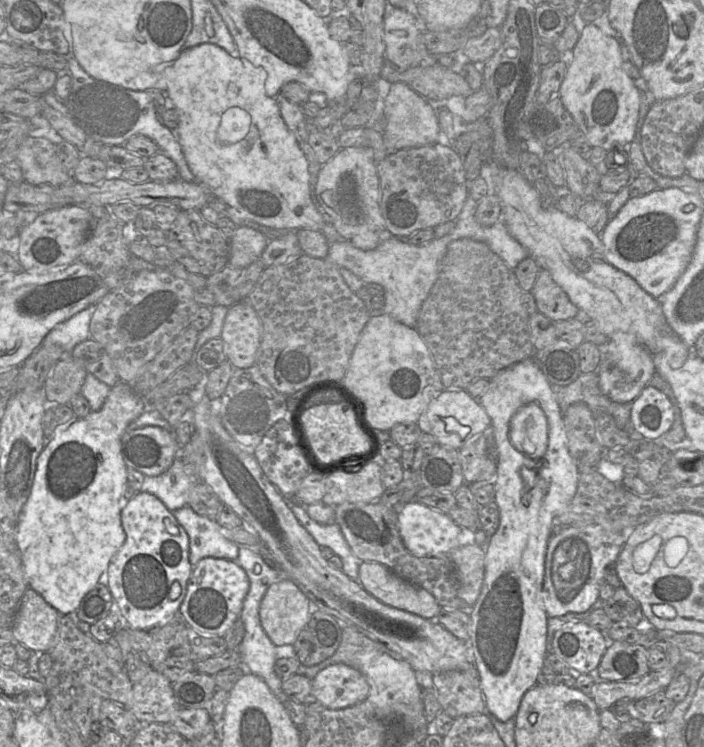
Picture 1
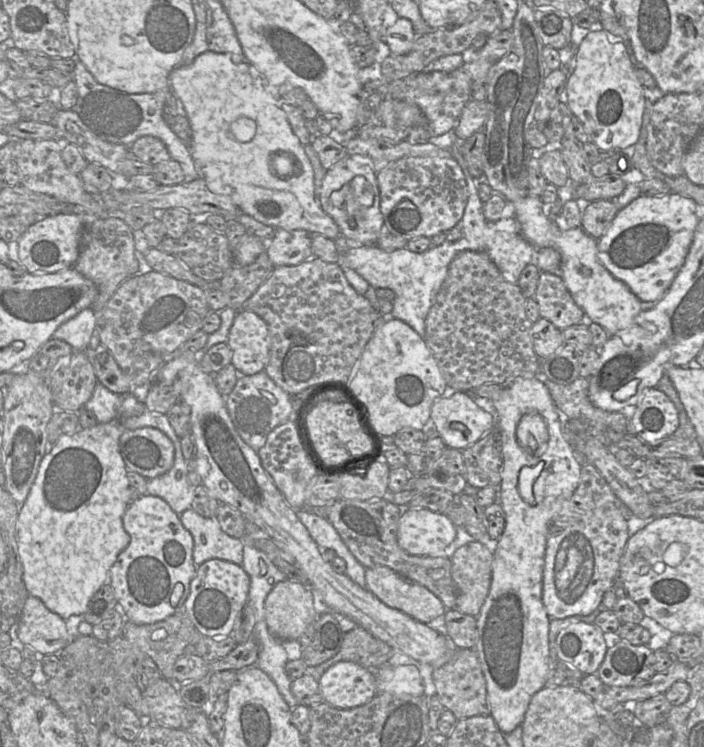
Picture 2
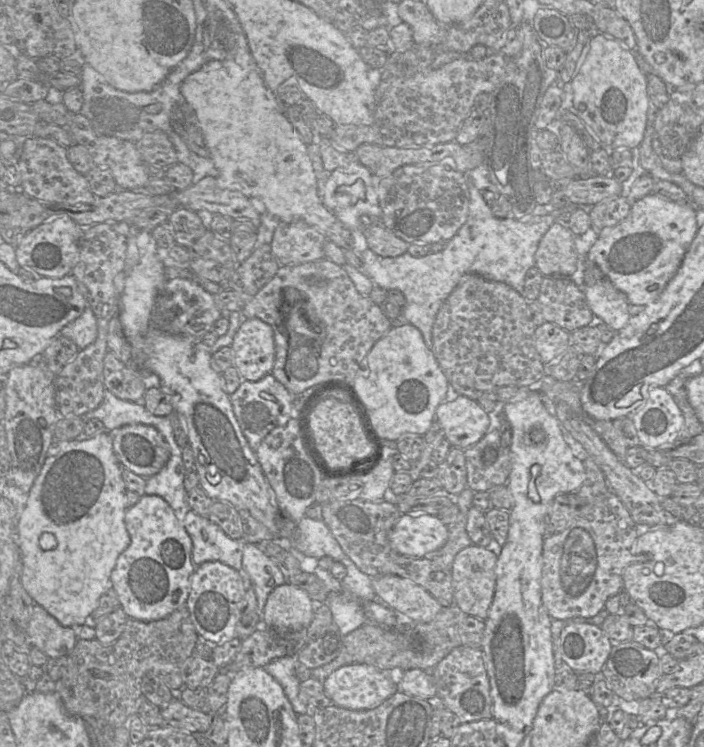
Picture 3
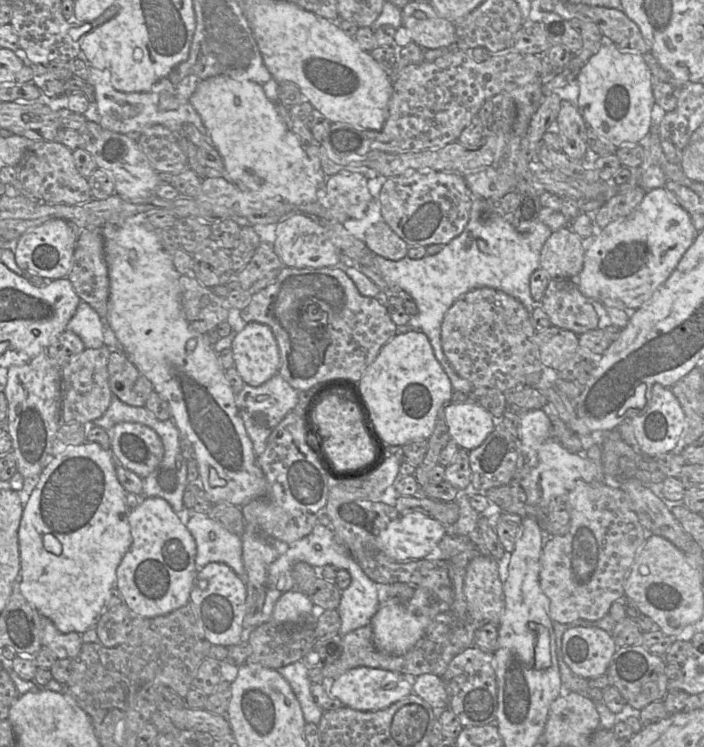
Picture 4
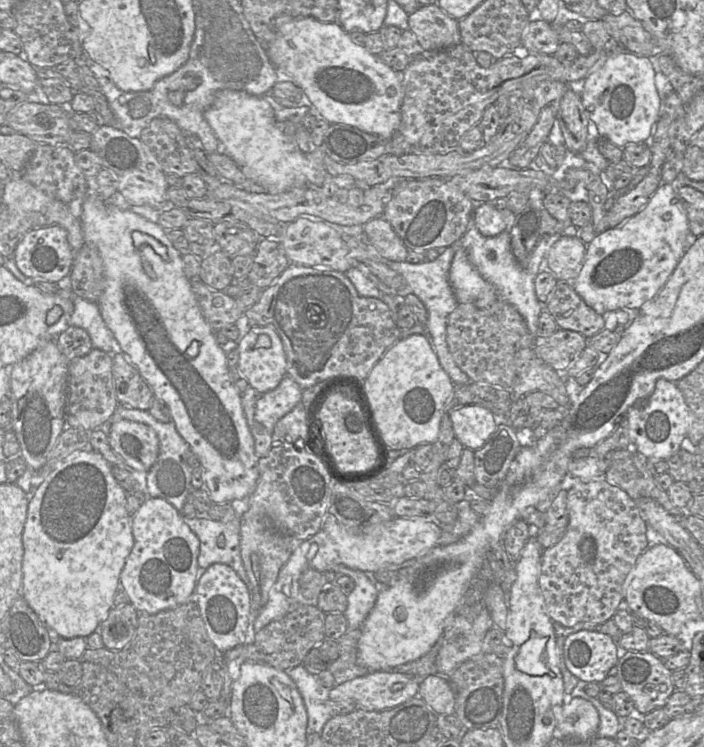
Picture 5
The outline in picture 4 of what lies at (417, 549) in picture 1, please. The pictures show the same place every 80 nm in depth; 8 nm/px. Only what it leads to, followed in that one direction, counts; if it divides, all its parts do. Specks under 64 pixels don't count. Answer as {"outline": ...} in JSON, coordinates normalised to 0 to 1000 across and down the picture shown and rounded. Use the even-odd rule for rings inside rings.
{"outline":[[[598,687],[568,689],[537,718],[537,734],[565,752],[611,747],[632,715],[622,696]]]}

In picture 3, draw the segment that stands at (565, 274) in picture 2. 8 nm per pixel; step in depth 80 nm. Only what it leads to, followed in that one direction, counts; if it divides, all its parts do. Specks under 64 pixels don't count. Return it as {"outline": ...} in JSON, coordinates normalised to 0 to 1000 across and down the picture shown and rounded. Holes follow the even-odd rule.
{"outline":[[[832,369],[832,376],[827,373],[827,386],[847,426],[874,443],[889,436],[896,424],[892,416],[895,407],[862,372],[842,375]]]}

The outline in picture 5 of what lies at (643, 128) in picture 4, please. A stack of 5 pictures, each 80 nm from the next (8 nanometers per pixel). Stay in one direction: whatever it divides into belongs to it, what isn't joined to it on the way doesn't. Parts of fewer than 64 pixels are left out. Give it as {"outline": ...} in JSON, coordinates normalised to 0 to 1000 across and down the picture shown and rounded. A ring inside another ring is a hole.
{"outline":[[[889,66],[871,67],[858,83],[830,106],[825,134],[835,157],[848,170],[851,185],[862,186],[876,197],[915,191],[926,179],[939,155],[939,133],[930,114],[930,94],[920,76],[898,72]]]}

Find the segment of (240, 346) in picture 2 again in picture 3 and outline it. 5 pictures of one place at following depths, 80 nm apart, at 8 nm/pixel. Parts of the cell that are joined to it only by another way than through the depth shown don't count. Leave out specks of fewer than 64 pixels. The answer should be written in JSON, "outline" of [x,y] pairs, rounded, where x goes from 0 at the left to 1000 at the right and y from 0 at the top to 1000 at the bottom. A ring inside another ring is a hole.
{"outline":[[[366,426],[347,427],[328,461],[331,490],[347,509],[366,510],[384,501],[391,486],[386,438]]]}

